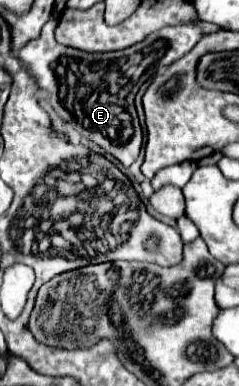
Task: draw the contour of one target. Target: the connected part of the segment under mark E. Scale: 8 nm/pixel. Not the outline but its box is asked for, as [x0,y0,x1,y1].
[18,18,220,166]

